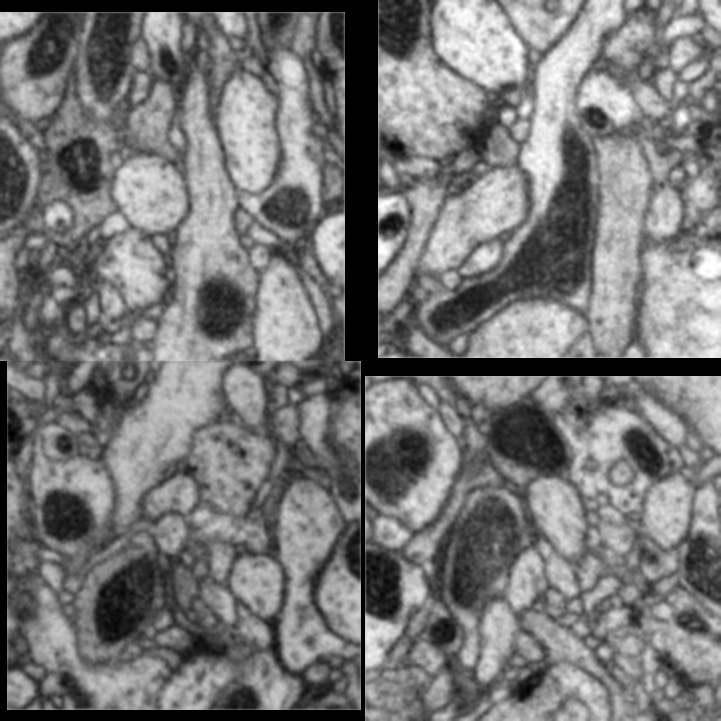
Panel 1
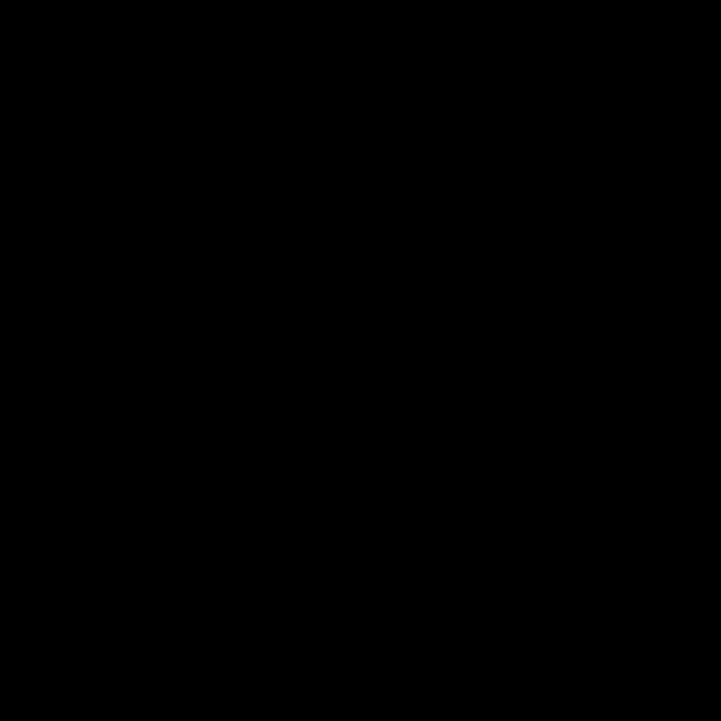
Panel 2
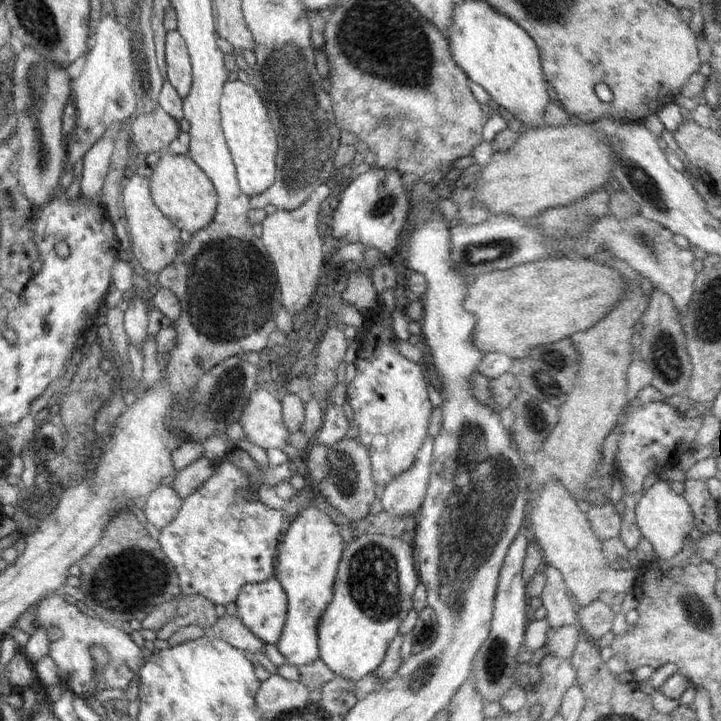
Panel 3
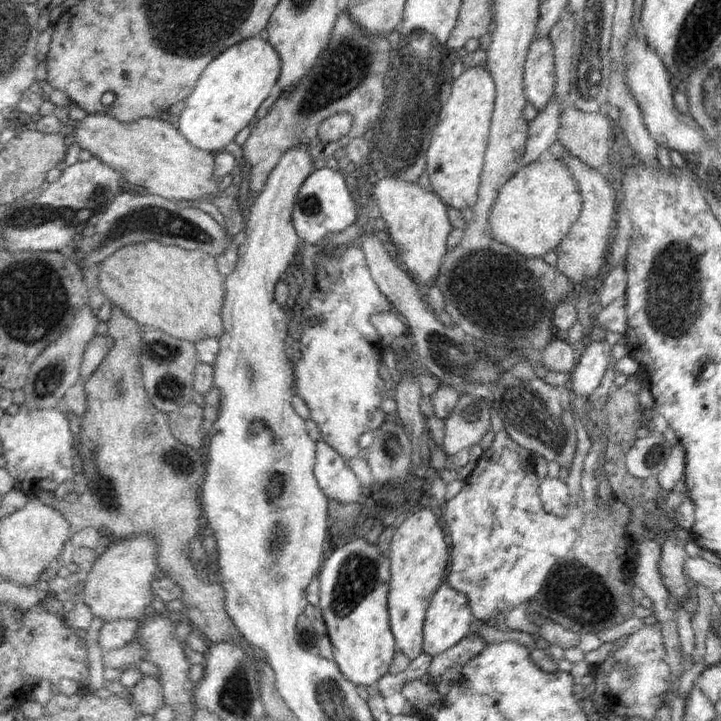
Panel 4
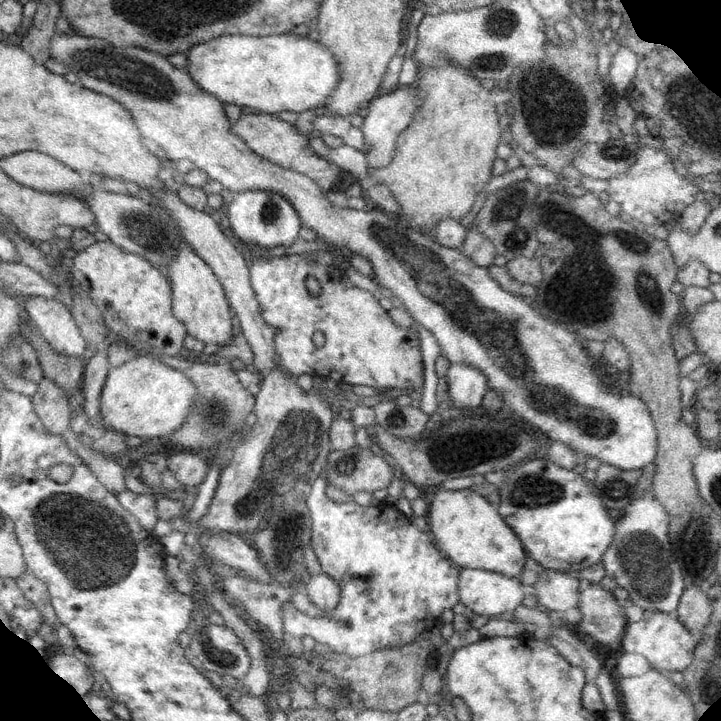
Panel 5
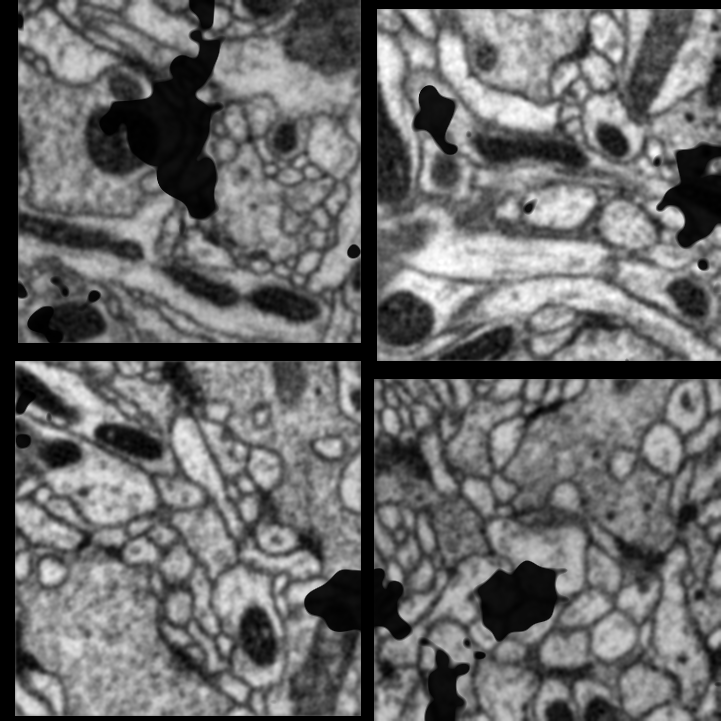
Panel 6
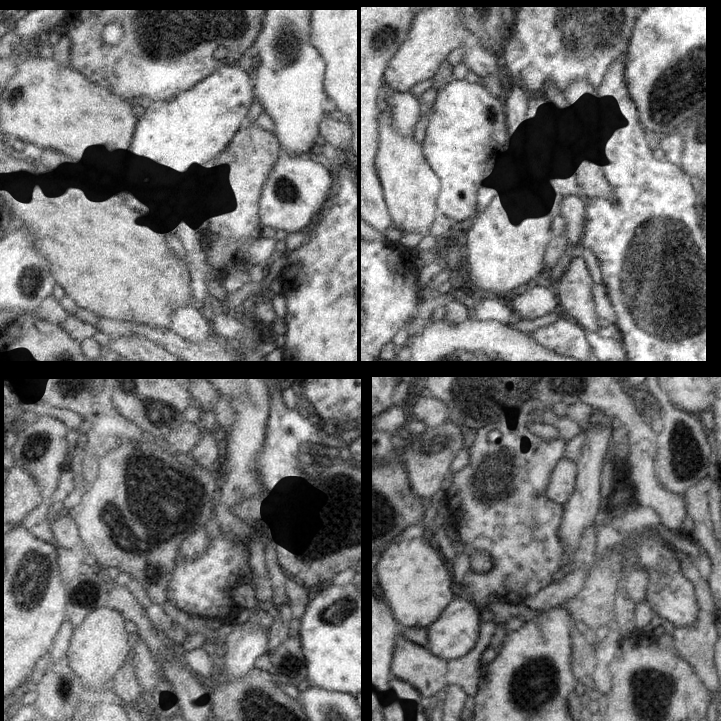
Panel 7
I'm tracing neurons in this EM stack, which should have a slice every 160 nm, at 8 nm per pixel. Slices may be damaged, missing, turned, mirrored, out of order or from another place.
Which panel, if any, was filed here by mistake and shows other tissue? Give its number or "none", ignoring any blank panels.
6

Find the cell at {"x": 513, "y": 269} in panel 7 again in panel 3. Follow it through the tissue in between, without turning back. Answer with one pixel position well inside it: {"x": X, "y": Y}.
{"x": 183, "y": 192}

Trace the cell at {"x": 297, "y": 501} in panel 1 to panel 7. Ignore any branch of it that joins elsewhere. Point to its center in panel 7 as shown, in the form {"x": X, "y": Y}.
{"x": 414, "y": 581}

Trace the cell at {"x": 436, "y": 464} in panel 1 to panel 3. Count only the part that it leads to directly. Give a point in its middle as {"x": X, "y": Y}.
{"x": 389, "y": 399}

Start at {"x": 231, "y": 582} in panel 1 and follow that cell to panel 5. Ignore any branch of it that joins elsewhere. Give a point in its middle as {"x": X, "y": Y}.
{"x": 487, "y": 593}

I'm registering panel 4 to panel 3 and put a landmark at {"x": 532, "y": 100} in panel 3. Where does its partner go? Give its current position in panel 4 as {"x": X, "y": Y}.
{"x": 207, "y": 116}

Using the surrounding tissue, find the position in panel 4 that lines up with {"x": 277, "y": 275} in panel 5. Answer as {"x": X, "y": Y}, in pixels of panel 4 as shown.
{"x": 336, "y": 245}

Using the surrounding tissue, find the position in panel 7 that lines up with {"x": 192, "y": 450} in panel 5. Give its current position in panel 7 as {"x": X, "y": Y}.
{"x": 526, "y": 296}

